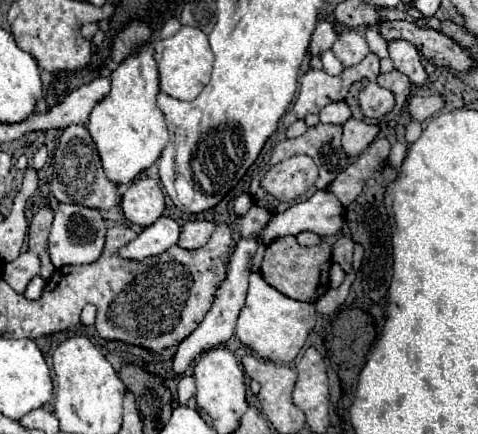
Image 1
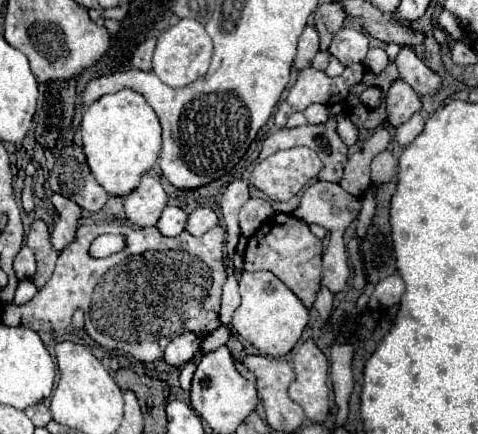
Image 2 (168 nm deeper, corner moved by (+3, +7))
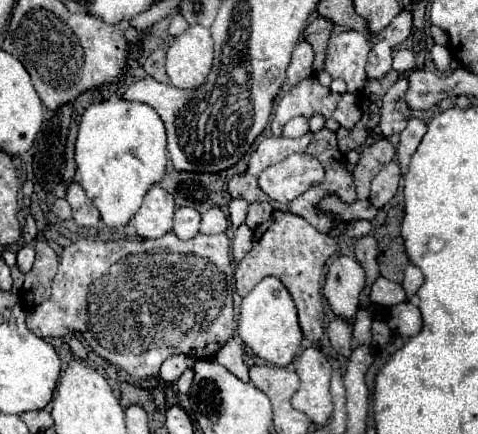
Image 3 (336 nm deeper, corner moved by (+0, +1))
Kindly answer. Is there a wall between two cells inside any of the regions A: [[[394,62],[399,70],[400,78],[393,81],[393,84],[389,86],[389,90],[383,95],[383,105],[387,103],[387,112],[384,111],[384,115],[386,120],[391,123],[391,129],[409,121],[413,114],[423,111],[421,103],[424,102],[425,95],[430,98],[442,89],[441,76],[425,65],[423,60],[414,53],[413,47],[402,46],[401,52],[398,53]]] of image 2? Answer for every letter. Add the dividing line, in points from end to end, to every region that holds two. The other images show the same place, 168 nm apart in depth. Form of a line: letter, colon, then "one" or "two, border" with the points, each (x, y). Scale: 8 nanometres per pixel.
A: two, border (399, 78), (411, 88), (423, 99)

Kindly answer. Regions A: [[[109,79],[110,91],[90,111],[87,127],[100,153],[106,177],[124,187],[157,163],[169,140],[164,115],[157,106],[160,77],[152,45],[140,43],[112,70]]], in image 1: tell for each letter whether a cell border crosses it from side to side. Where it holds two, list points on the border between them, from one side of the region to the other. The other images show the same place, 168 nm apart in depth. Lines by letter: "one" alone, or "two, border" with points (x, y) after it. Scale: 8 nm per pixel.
A: one

